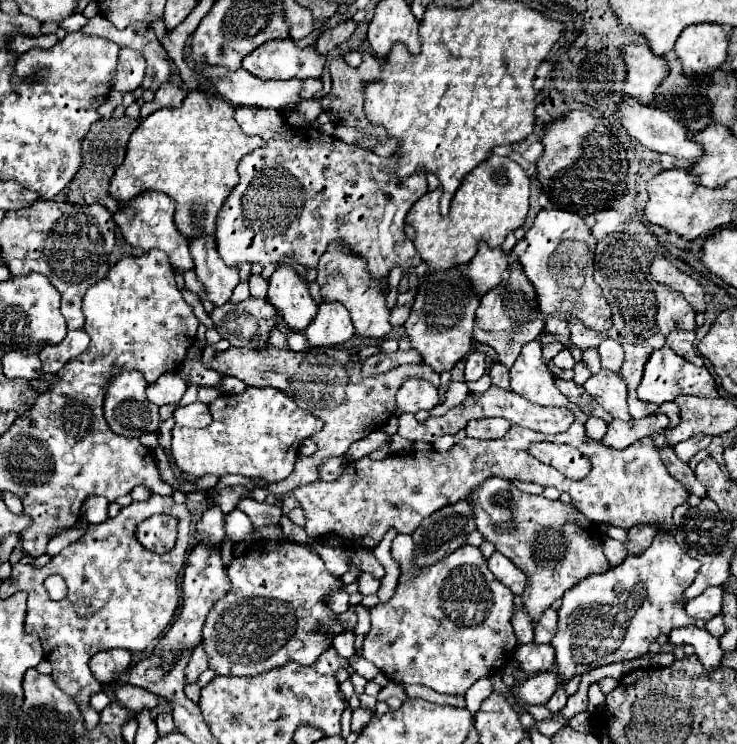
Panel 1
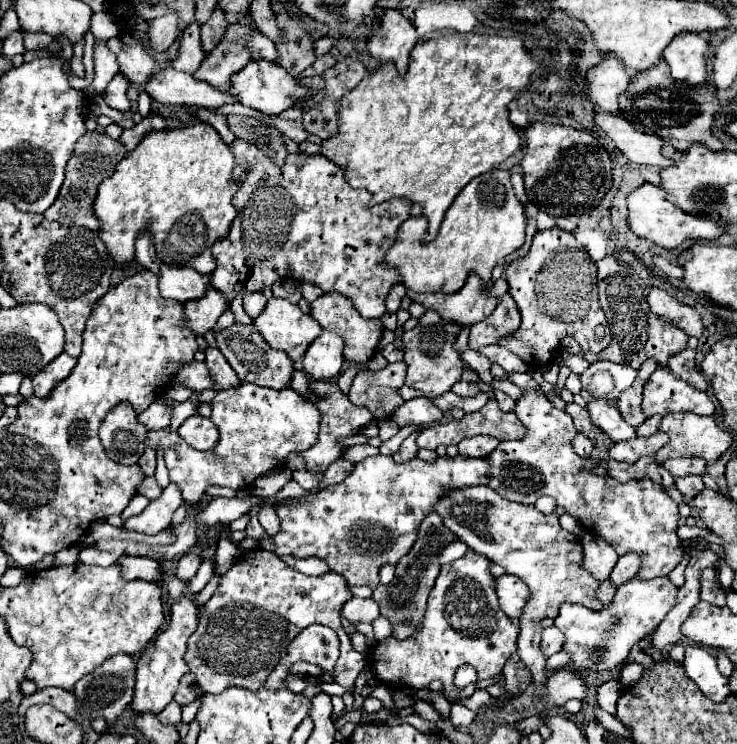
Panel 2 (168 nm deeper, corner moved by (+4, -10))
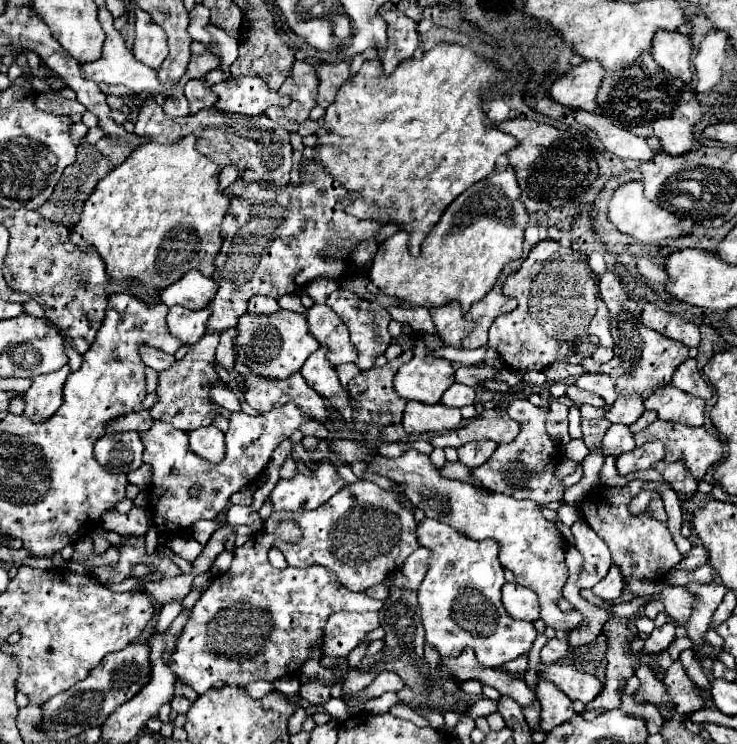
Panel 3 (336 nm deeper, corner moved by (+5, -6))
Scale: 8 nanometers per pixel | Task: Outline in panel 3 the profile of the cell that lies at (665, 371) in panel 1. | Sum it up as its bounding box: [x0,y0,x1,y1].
[645,384,705,426]

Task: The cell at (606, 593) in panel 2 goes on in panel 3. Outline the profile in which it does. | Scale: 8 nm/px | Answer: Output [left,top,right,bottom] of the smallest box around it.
[581,590,637,710]

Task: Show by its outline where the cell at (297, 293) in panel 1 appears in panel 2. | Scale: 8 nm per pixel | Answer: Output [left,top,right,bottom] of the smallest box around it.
[254,298,322,362]

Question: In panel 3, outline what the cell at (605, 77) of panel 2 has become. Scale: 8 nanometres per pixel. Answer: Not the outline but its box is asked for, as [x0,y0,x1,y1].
[551,60,603,112]

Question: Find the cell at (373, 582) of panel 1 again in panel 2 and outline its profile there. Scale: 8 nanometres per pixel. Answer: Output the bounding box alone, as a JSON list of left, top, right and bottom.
[342,598,380,624]

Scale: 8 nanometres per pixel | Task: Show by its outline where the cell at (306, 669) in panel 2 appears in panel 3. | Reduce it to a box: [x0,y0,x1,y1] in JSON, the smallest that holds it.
[169,532,381,694]

